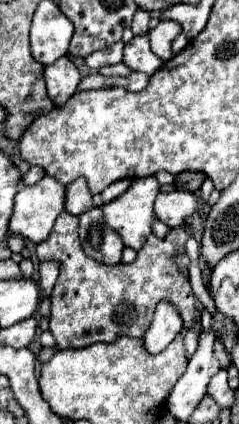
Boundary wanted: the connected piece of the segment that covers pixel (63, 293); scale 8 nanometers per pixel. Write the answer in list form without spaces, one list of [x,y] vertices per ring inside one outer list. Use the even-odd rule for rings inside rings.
[[[64,211],[64,215],[60,215],[60,219],[56,219],[56,225],[52,229],[52,233],[48,235],[46,241],[36,245],[36,257],[40,263],[44,261],[58,261],[60,263],[60,275],[56,279],[54,291],[52,291],[52,317],[50,317],[50,333],[54,335],[58,347],[50,349],[44,347],[38,355],[38,359],[42,363],[46,363],[56,351],[60,349],[80,349],[80,347],[88,347],[92,343],[114,343],[120,337],[136,337],[142,339],[144,333],[148,331],[152,317],[154,317],[154,309],[160,301],[168,301],[172,303],[180,317],[184,319],[184,323],[188,325],[188,329],[194,327],[194,321],[200,321],[200,305],[198,305],[198,297],[192,291],[192,285],[188,281],[188,277],[180,271],[180,267],[176,265],[174,257],[176,253],[184,253],[186,251],[186,241],[192,237],[192,229],[188,225],[178,225],[172,227],[168,231],[168,235],[164,239],[156,237],[154,233],[148,237],[146,245],[138,251],[138,257],[134,263],[130,265],[102,265],[96,263],[94,259],[88,259],[80,247],[80,239],[78,234],[78,217],[68,215]]]

